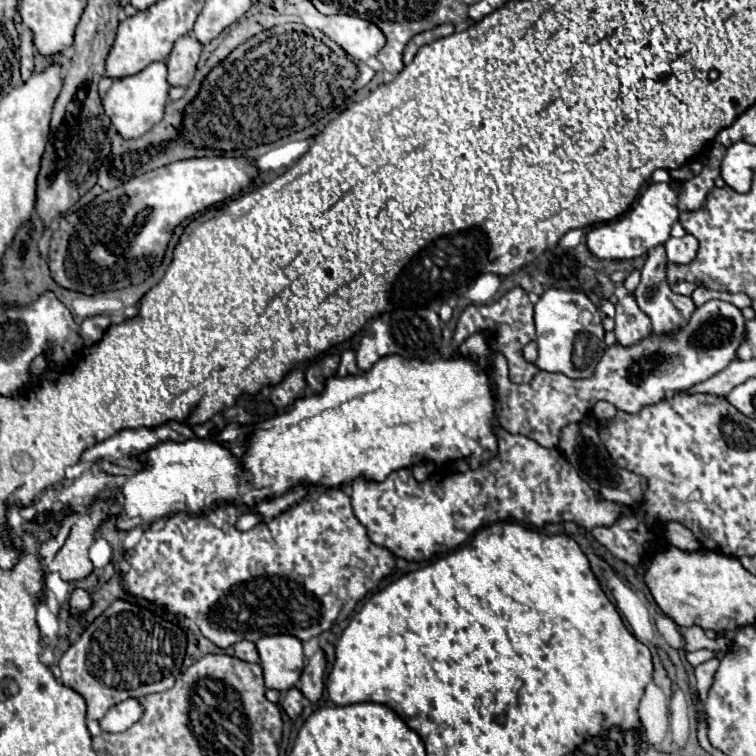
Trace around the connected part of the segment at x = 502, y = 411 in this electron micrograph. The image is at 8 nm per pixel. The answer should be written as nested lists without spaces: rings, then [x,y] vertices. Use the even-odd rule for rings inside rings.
[[[708,301],[696,309],[692,319],[680,333],[656,337],[650,335],[642,343],[624,349],[622,345],[608,347],[596,367],[596,373],[584,381],[572,381],[560,373],[560,381],[552,381],[552,373],[540,371],[532,383],[516,385],[508,379],[504,369],[504,357],[498,353],[494,359],[496,371],[492,379],[496,381],[498,395],[498,423],[508,433],[520,433],[534,439],[542,447],[556,447],[560,431],[568,423],[578,423],[594,409],[598,401],[612,403],[618,411],[638,413],[646,405],[660,403],[670,391],[684,391],[694,383],[706,381],[714,373],[722,371],[736,357],[736,347],[744,335],[744,319],[738,307],[726,301]],[[700,335],[700,345],[696,339]]]

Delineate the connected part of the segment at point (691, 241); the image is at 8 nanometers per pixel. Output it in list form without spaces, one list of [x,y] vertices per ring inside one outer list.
[[[684,235],[682,239],[670,237],[670,239],[664,243],[664,247],[666,247],[666,253],[668,253],[668,261],[670,261],[670,263],[684,265],[684,263],[690,263],[690,261],[696,257],[698,241],[696,241],[692,235]]]

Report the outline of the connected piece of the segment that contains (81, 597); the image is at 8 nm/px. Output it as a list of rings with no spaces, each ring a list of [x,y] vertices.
[[[74,589],[72,591],[72,595],[70,595],[70,615],[72,617],[78,617],[78,615],[82,615],[84,611],[88,611],[90,607],[92,607],[92,595],[86,591],[86,589]]]

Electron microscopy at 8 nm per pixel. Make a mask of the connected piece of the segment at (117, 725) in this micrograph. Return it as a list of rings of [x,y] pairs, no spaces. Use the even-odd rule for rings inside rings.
[[[128,699],[122,701],[118,705],[114,705],[102,719],[100,719],[100,727],[106,733],[122,733],[128,727],[132,727],[142,715],[142,705],[138,703],[138,699]]]

